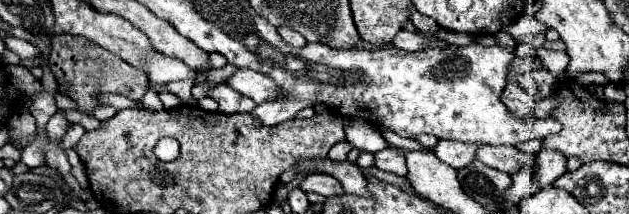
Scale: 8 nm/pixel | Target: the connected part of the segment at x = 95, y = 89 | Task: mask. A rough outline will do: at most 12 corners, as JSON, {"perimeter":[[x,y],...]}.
{"perimeter":[[54,35],[50,69],[80,113],[98,95],[144,97],[148,77],[78,35]]}

